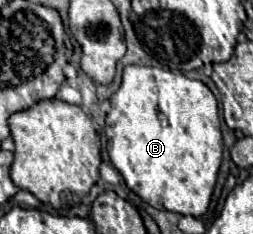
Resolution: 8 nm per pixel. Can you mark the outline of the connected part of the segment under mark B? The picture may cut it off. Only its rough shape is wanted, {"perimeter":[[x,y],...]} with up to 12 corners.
{"perimeter":[[126,65],[108,155],[156,209],[202,217],[224,149],[196,79]]}

